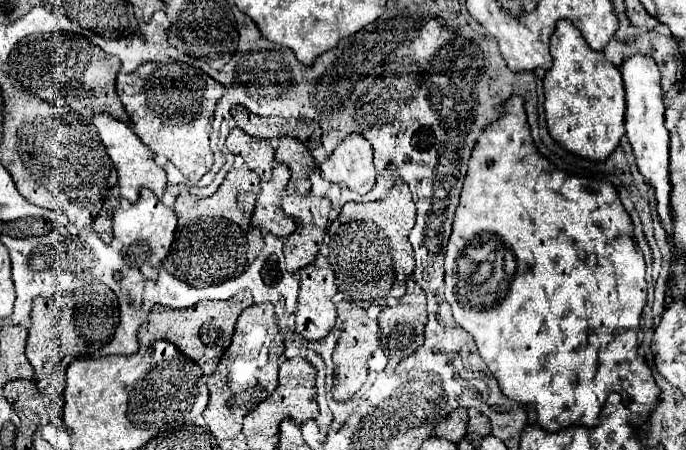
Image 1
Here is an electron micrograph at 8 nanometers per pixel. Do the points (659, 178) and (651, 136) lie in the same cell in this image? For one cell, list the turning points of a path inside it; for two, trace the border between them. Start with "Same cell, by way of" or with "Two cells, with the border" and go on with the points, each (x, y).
Same cell, by way of (655, 157)

